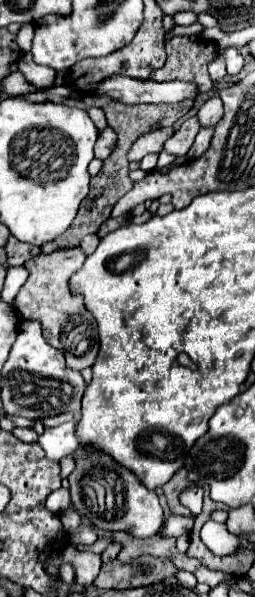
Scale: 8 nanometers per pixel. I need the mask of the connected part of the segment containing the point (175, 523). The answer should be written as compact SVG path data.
M170 514L162 526L162 536L182 536L182 534L188 534L190 528L192 528L192 516L190 518L184 518L184 516L176 516L176 514Z

